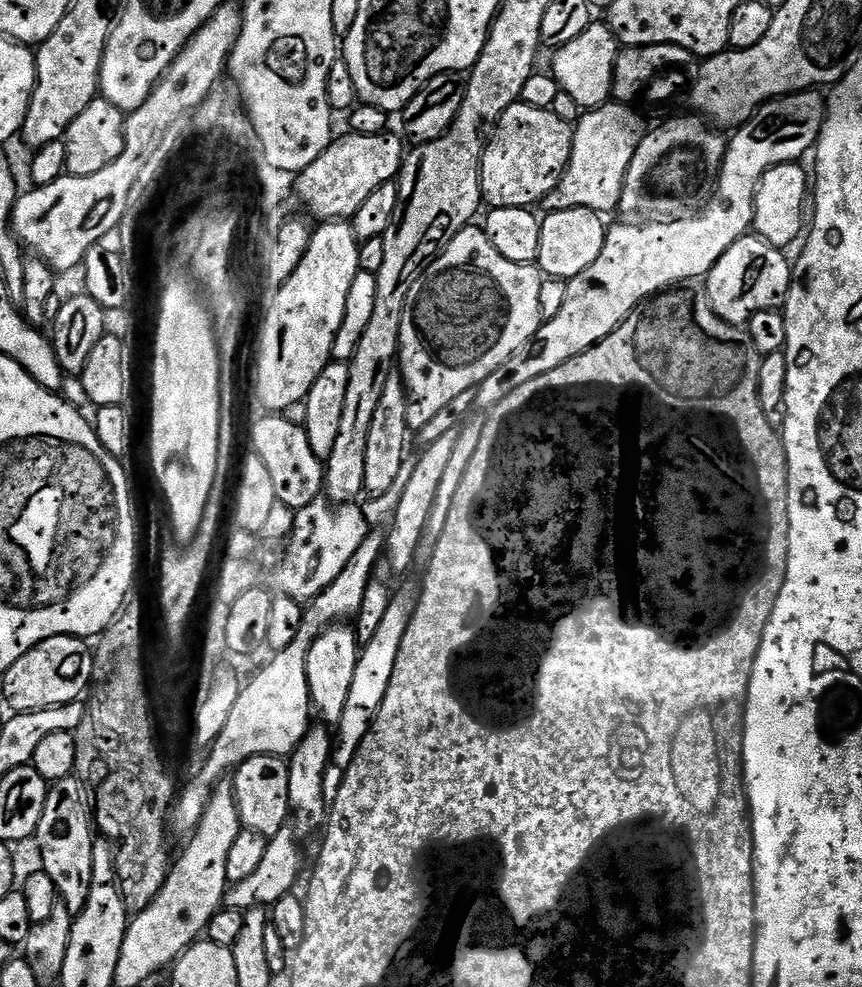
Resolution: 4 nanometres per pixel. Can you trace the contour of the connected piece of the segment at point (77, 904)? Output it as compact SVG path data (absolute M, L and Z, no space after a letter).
M73 774L61 780L51 781L46 798L46 810L42 810L42 822L34 837L34 845L40 851L39 867L56 884L56 895L65 913L81 912L90 898L92 867L94 866L94 792L84 784L79 775Z

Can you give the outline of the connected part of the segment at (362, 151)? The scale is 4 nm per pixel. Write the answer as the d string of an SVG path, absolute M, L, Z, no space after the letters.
M395 134L347 135L341 140L340 137L333 139L328 149L296 177L295 199L300 199L308 207L309 214L317 216L320 222L347 221L356 213L358 206L374 194L374 190L393 183L399 177L400 166L404 163L406 148Z

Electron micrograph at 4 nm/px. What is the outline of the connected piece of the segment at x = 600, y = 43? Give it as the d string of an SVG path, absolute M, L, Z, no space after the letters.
M593 22L578 38L566 42L551 53L552 69L550 75L556 81L559 91L564 92L580 107L591 110L609 103L612 89L612 67L616 65L618 41L607 23Z

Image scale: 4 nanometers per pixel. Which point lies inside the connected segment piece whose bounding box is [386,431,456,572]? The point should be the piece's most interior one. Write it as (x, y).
(413, 512)

